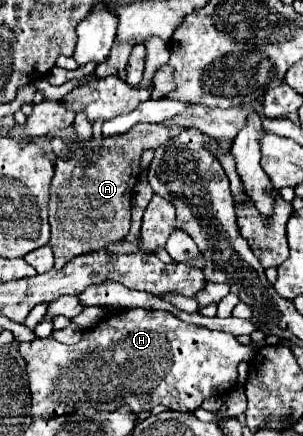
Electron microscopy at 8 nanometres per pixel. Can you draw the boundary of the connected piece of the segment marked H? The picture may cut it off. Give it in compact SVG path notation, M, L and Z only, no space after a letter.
M128 309L120 315L102 319L94 329L84 331L76 345L58 343L54 337L36 337L30 343L20 343L20 355L26 361L28 385L32 393L32 419L52 419L76 409L106 409L116 411L128 405L134 413L150 411L158 403L176 411L194 411L208 397L224 397L236 385L238 363L250 361L256 355L252 343L242 345L232 333L210 331L192 323L184 323L166 311Z

